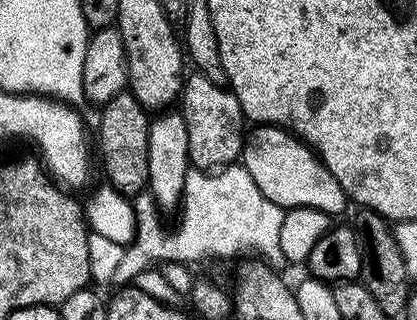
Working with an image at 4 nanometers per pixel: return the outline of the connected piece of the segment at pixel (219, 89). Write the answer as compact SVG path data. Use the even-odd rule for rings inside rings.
M197 71L186 76L179 98L179 111L187 123L187 147L192 168L216 171L240 158L247 136L247 118L232 89Z

